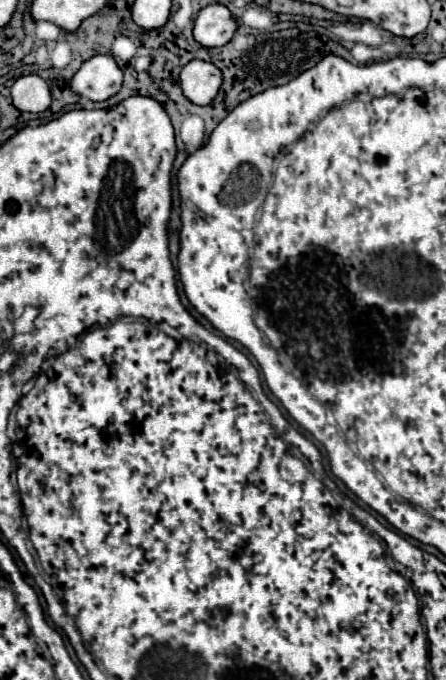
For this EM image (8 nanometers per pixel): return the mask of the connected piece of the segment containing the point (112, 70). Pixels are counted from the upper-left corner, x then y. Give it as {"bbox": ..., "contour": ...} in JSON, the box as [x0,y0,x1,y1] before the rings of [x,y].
{"bbox":[71,55,123,101],"contour":[[[95,55],[81,65],[71,81],[71,89],[91,101],[105,101],[119,93],[123,71],[111,55]]]}

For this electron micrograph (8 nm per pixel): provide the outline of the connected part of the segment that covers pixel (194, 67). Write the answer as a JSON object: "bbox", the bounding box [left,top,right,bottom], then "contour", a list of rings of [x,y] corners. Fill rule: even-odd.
{"bbox":[181,61,223,105],"contour":[[[191,61],[181,71],[183,95],[195,105],[209,105],[223,83],[223,73],[209,61]]]}

